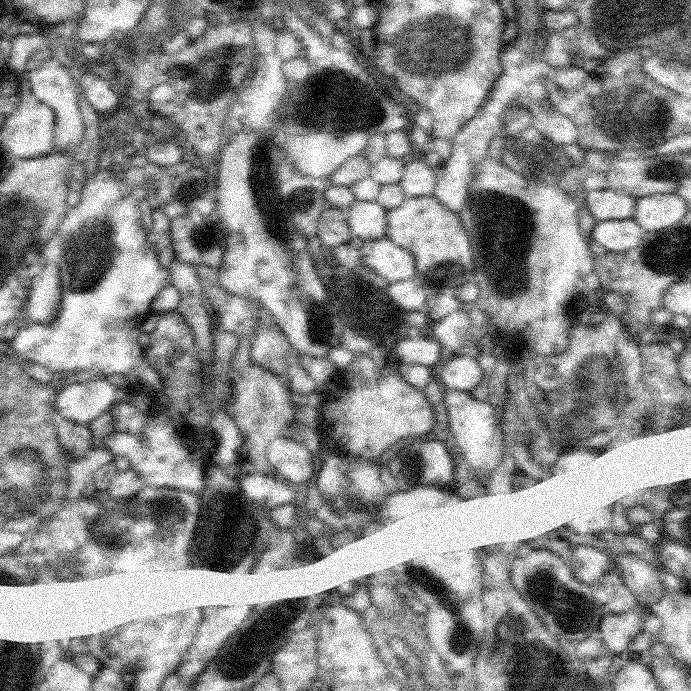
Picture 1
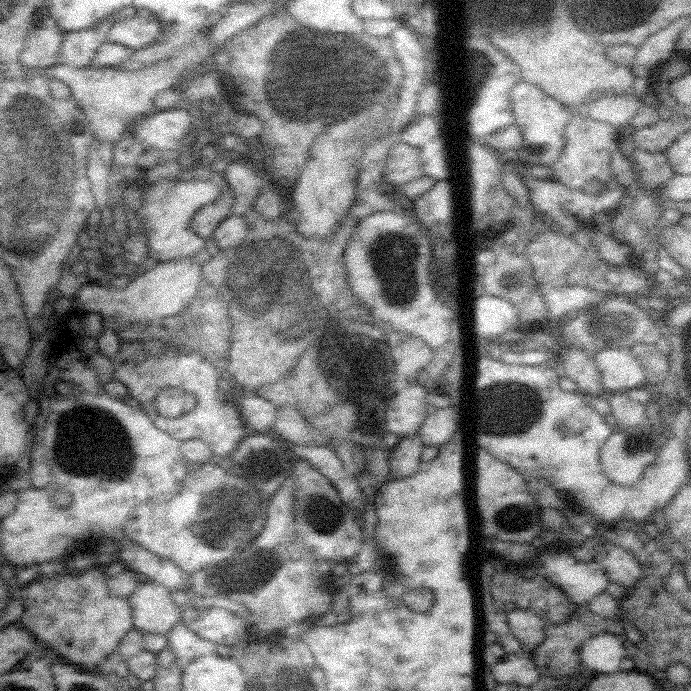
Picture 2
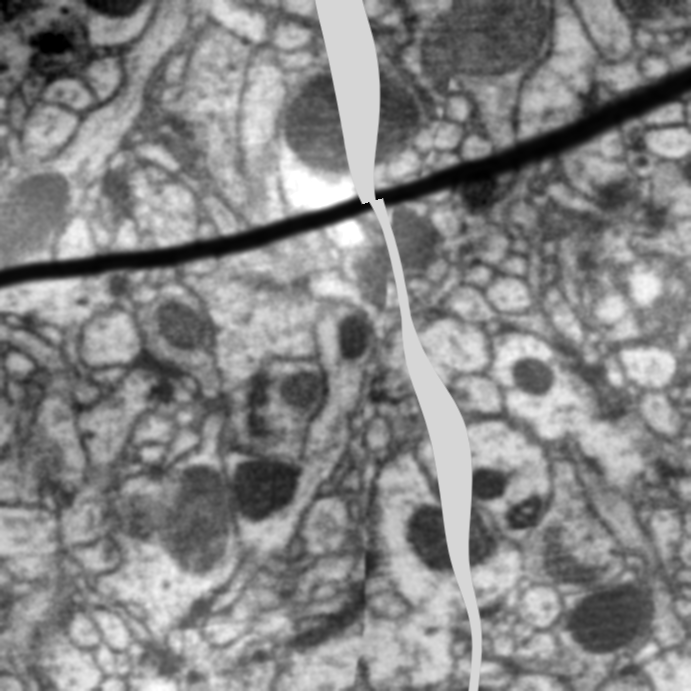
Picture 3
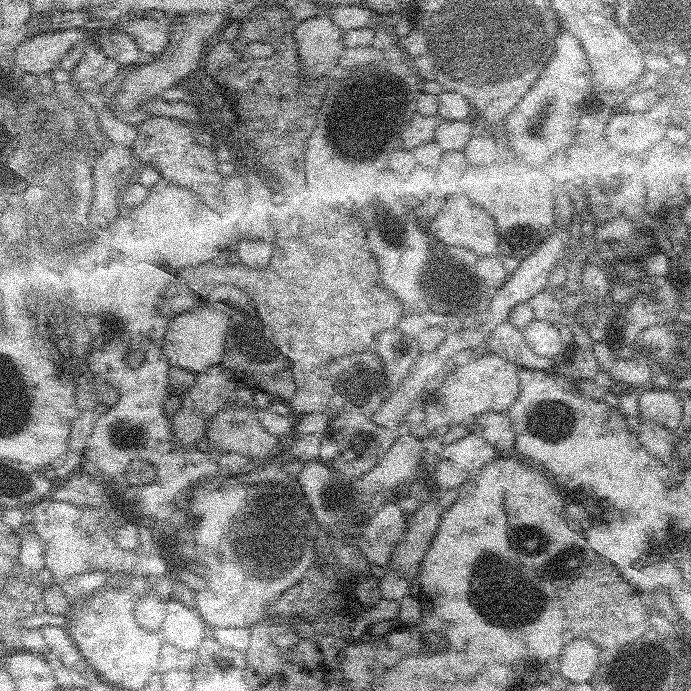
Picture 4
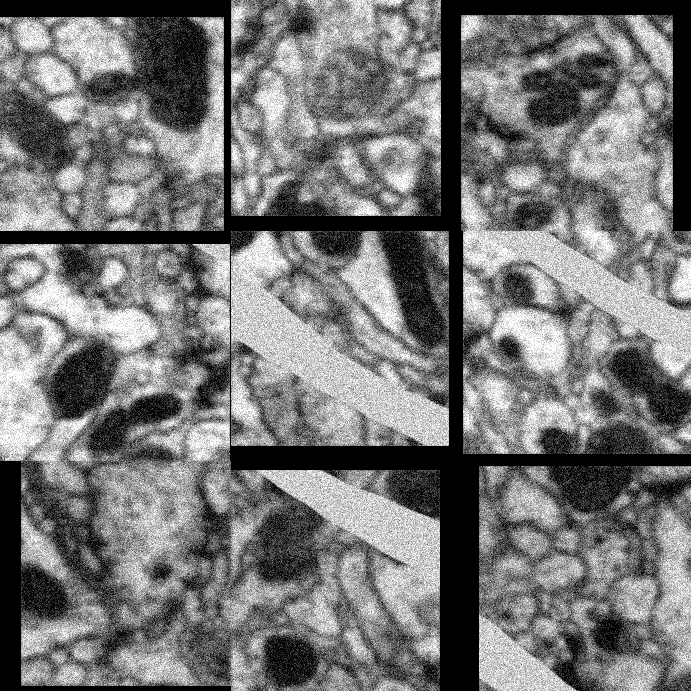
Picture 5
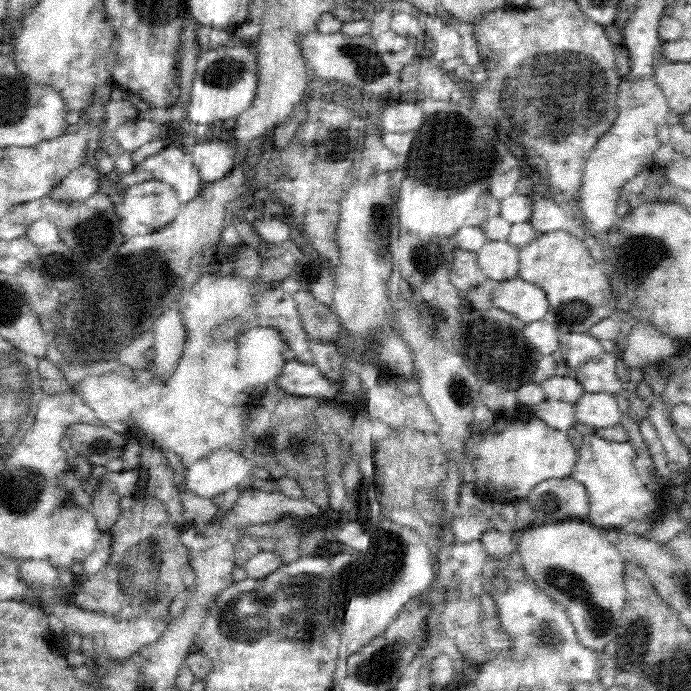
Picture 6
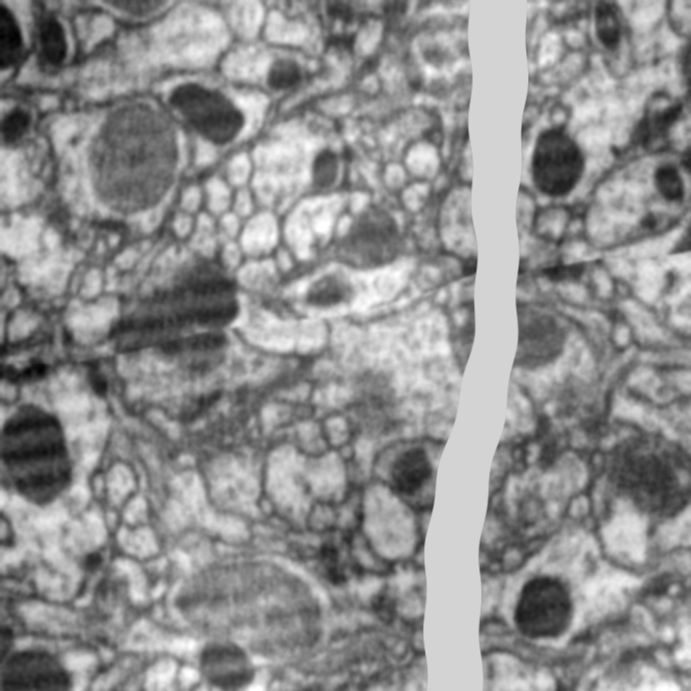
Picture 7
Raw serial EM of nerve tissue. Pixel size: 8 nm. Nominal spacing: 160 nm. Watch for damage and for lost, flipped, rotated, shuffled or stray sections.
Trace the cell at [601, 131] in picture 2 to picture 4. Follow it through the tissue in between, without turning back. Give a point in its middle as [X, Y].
[664, 195]

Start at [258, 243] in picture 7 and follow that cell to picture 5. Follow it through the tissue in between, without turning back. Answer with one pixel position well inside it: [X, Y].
[31, 35]

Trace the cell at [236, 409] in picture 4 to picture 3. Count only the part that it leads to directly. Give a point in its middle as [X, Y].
[154, 429]

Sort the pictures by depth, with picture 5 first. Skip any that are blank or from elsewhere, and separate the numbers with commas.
5, 1, 6, 3, 4, 7, 2

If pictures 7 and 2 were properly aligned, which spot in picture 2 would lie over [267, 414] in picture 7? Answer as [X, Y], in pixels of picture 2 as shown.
[232, 170]

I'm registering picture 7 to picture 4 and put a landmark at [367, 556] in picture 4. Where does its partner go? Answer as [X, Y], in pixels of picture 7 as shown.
[684, 385]

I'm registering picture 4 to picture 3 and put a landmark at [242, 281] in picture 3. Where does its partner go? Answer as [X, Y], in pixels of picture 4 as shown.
[297, 284]

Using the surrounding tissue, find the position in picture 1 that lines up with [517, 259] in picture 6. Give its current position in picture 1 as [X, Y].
[391, 218]

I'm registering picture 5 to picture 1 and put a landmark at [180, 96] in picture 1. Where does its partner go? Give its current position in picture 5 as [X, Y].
[534, 113]

